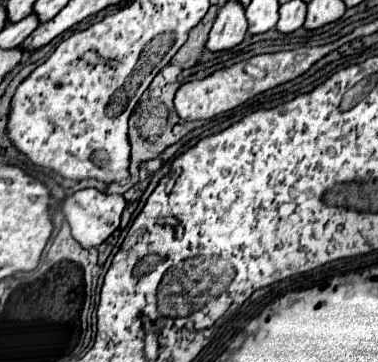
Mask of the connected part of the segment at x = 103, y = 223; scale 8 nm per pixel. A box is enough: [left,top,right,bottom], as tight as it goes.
[50,188,126,248]

